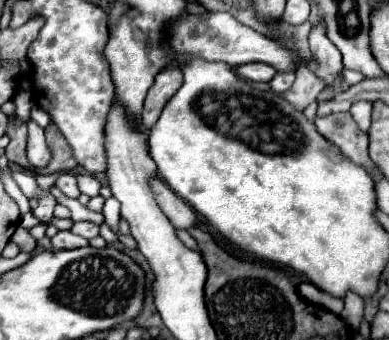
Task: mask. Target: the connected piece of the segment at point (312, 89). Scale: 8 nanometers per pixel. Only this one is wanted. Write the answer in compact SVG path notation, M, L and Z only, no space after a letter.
M301 66L297 72L295 72L295 82L291 86L291 90L283 92L281 96L291 102L299 112L303 112L313 100L317 100L319 92L323 90L323 82L307 68L307 66Z

